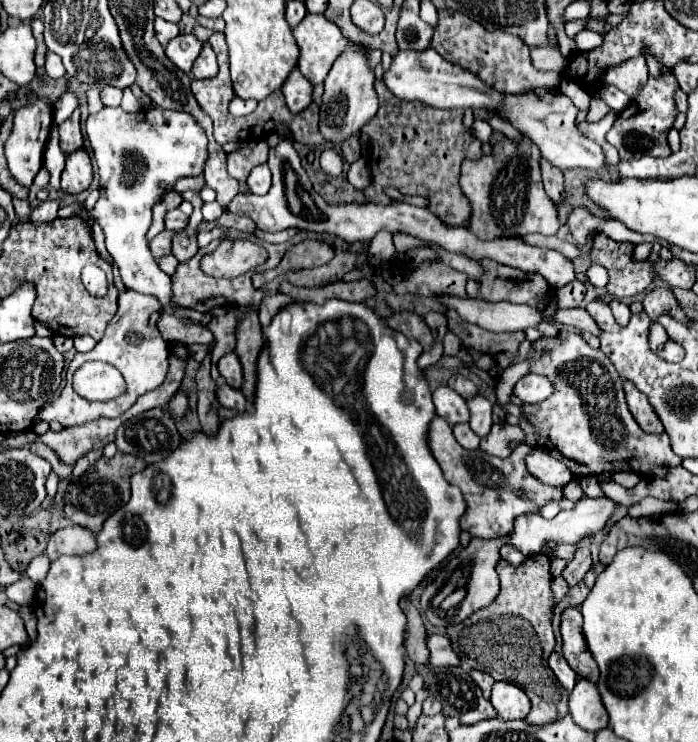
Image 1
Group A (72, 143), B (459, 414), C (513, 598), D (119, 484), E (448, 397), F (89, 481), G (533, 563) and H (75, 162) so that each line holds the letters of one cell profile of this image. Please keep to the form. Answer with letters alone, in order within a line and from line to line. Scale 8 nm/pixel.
A
B E
C G
D F
H

